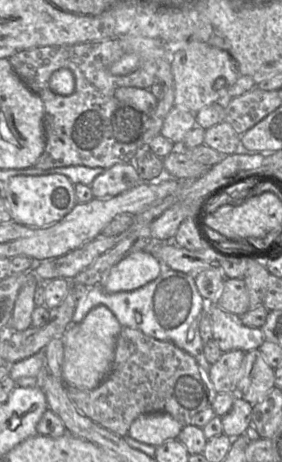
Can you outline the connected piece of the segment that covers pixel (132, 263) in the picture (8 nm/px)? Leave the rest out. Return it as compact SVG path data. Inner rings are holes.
M148 250L134 252L116 264L100 286L110 293L132 291L155 280L163 264Z

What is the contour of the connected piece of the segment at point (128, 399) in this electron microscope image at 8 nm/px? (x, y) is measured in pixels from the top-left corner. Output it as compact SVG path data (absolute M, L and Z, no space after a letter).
M122 327L116 341L111 371L105 380L92 390L67 388L75 407L85 416L112 433L125 437L132 422L143 414L164 412L176 419L182 427L191 424L193 417L211 406L218 394L195 358L171 342L160 341L140 330Z

